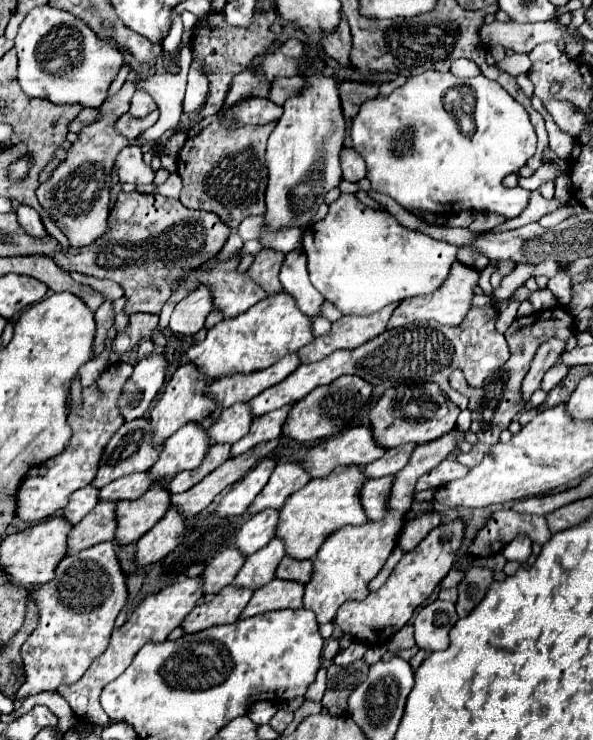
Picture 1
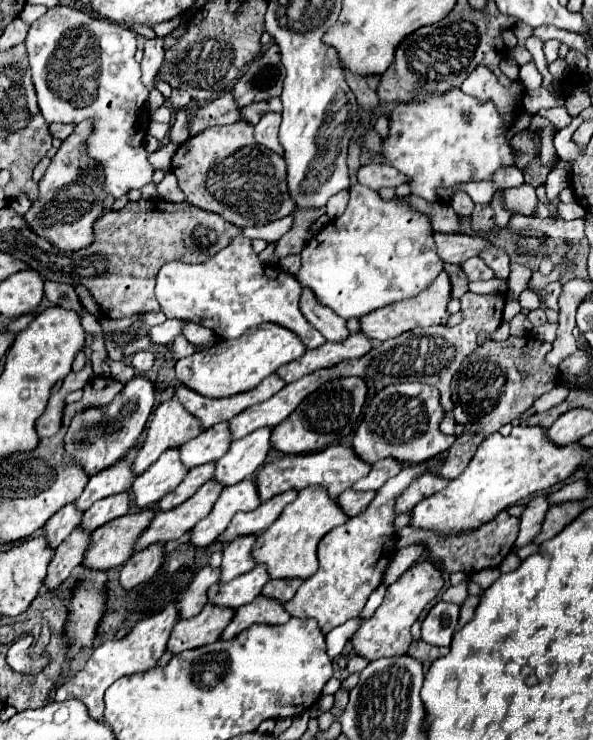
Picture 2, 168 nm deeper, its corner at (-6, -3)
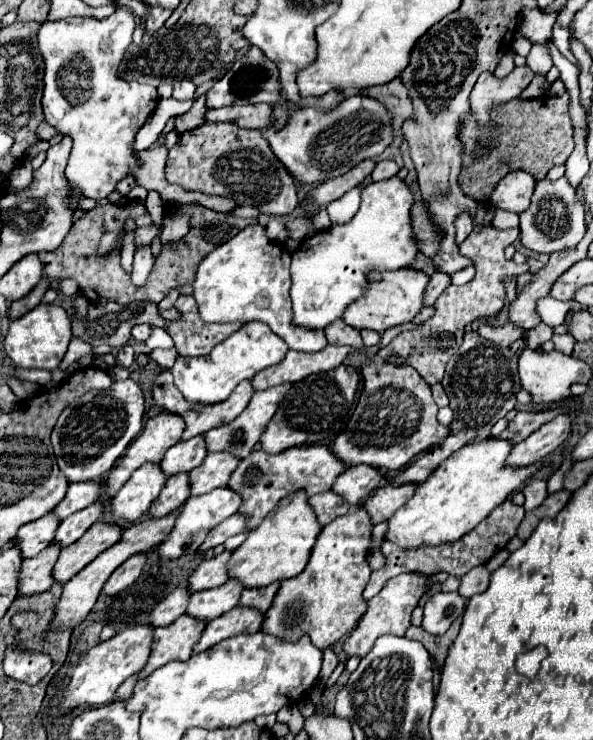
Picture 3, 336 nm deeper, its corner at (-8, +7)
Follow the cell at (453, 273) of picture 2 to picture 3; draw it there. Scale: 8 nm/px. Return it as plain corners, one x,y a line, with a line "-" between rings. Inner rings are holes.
436,270
436,272
432,274
432,278
430,278
428,288
426,288
426,296
424,296
426,306
432,306
432,304
438,300
438,296
440,296
450,284
452,284
452,276
446,274
446,272

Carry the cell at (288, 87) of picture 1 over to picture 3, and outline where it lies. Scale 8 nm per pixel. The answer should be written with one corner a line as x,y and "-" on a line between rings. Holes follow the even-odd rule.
256,104
256,106
228,106
218,110
208,110
206,120
232,120
242,128
258,128
262,130
272,118
272,104

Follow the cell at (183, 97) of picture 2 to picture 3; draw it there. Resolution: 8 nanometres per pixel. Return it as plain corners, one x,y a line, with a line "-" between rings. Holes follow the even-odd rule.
184,80
184,82
174,84
174,94
172,96
176,100
192,100
194,92
196,92
196,86
190,80

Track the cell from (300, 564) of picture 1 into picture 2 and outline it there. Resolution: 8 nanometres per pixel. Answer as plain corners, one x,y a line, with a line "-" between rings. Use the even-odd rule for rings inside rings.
268,580
260,594
266,598
288,602
296,594
300,584
302,584
302,580

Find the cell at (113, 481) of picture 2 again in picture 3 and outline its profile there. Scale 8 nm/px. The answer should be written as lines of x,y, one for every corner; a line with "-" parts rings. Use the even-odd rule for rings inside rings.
86,480
86,482
80,482
80,484
70,484
68,494
56,506
56,516
60,520
64,520
70,514
74,514
74,512
78,512
78,510
94,504
102,496
102,486
104,484
96,482
96,480

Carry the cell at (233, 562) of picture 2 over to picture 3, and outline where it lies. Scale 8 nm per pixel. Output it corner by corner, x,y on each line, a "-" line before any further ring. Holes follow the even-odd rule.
224,550
222,554
202,560
202,564
194,570
194,574
188,578
190,592
208,590
214,586
220,586
228,580
228,560
232,556
232,550

